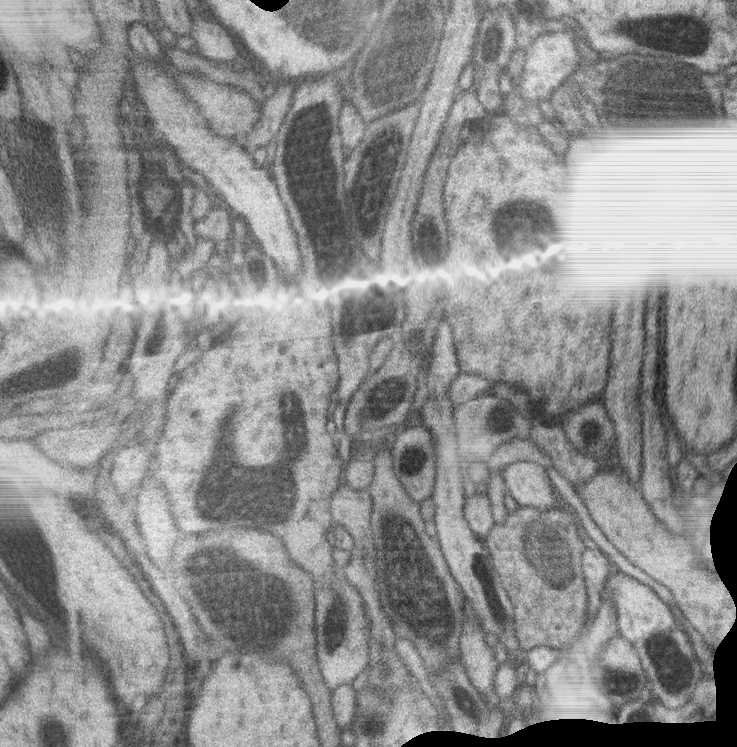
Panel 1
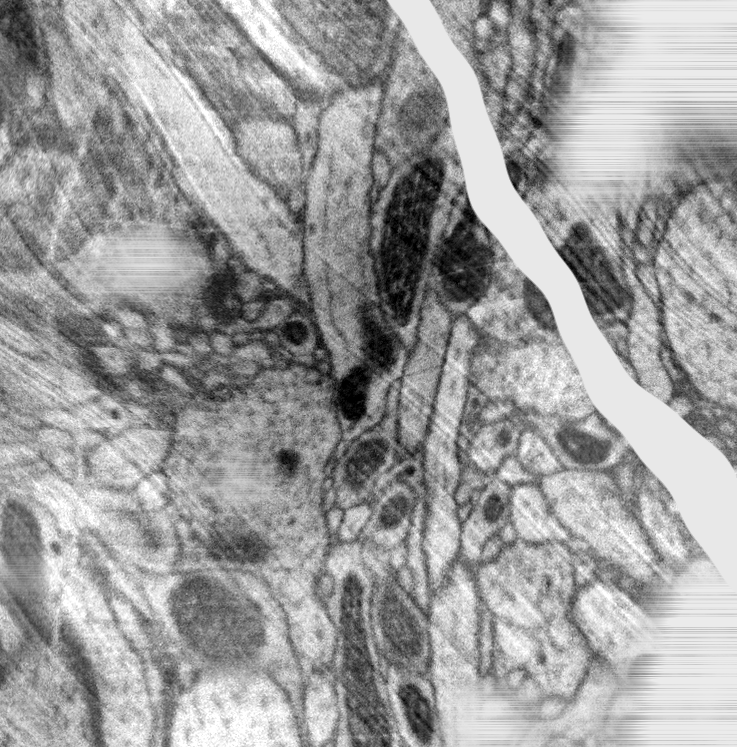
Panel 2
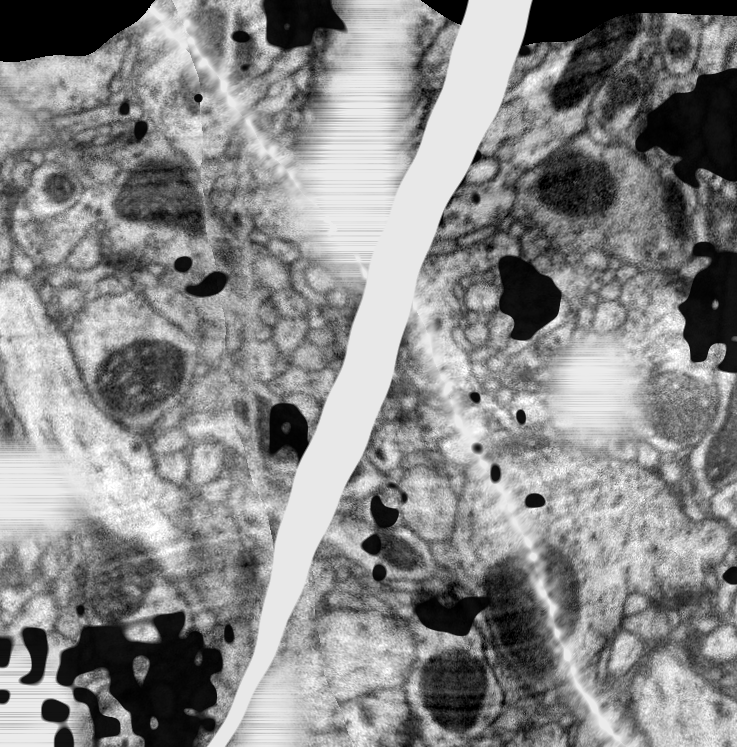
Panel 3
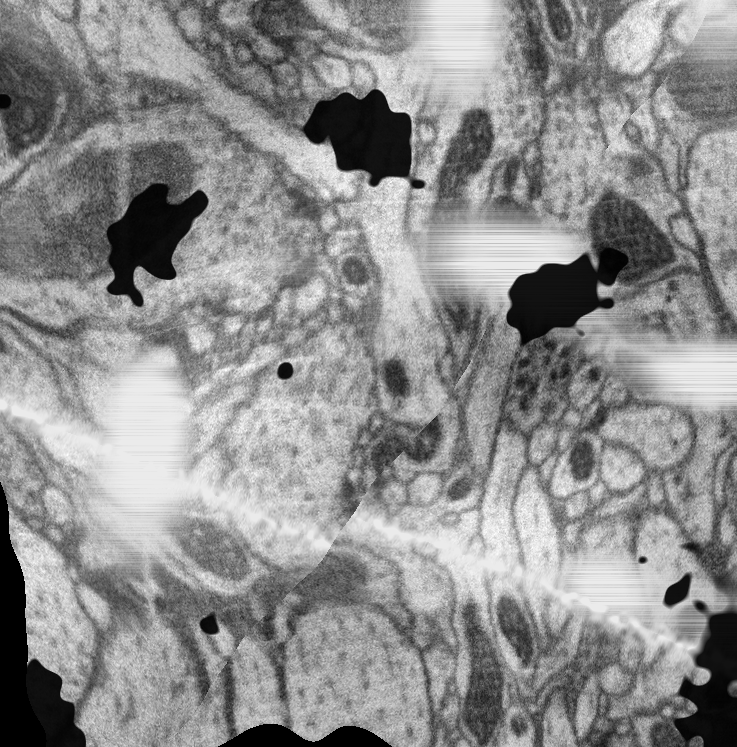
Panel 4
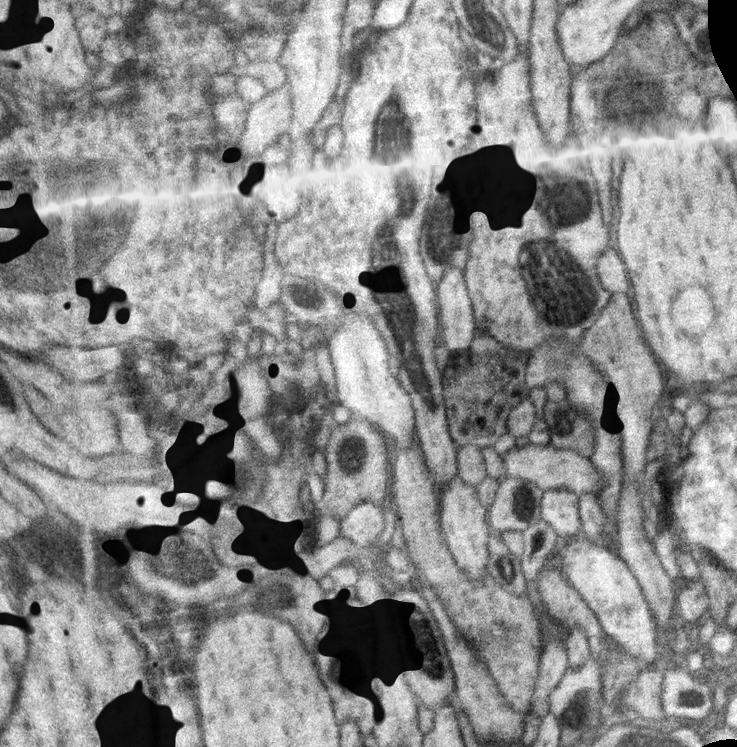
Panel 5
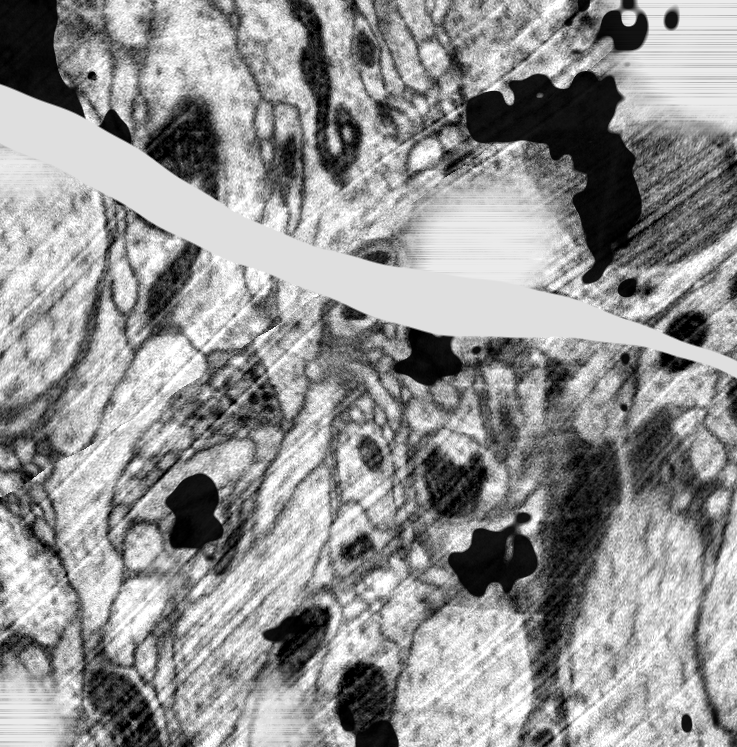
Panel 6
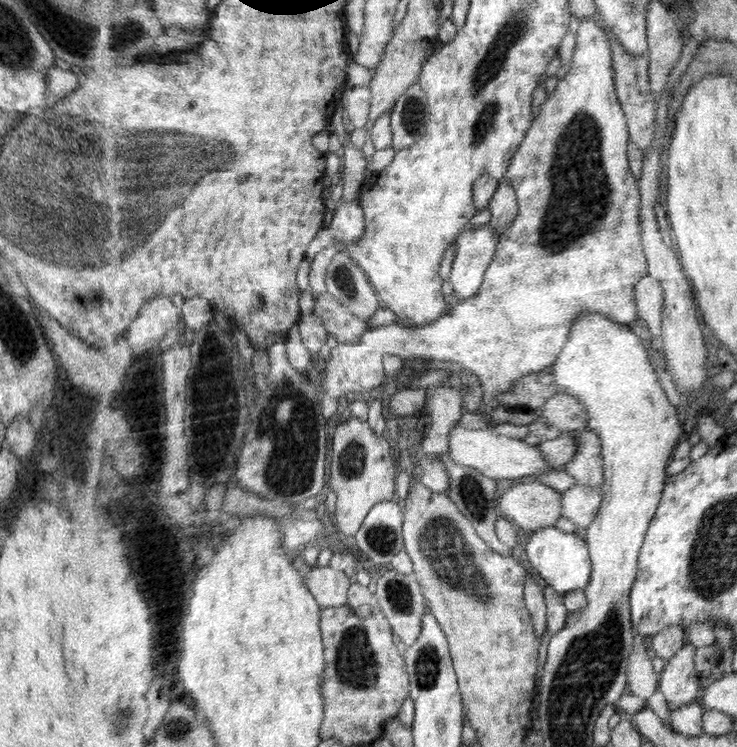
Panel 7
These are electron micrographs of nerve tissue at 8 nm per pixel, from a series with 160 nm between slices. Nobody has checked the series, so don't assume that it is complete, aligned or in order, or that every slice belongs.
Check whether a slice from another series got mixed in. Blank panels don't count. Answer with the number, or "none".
3

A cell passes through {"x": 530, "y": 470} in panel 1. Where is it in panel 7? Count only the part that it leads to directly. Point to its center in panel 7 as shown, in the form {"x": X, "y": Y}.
{"x": 583, "y": 501}

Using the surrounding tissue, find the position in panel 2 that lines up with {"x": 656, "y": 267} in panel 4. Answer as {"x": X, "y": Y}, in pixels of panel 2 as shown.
{"x": 618, "y": 316}

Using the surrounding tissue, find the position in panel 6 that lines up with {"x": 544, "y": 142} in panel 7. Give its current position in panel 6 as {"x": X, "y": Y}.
{"x": 228, "y": 67}

